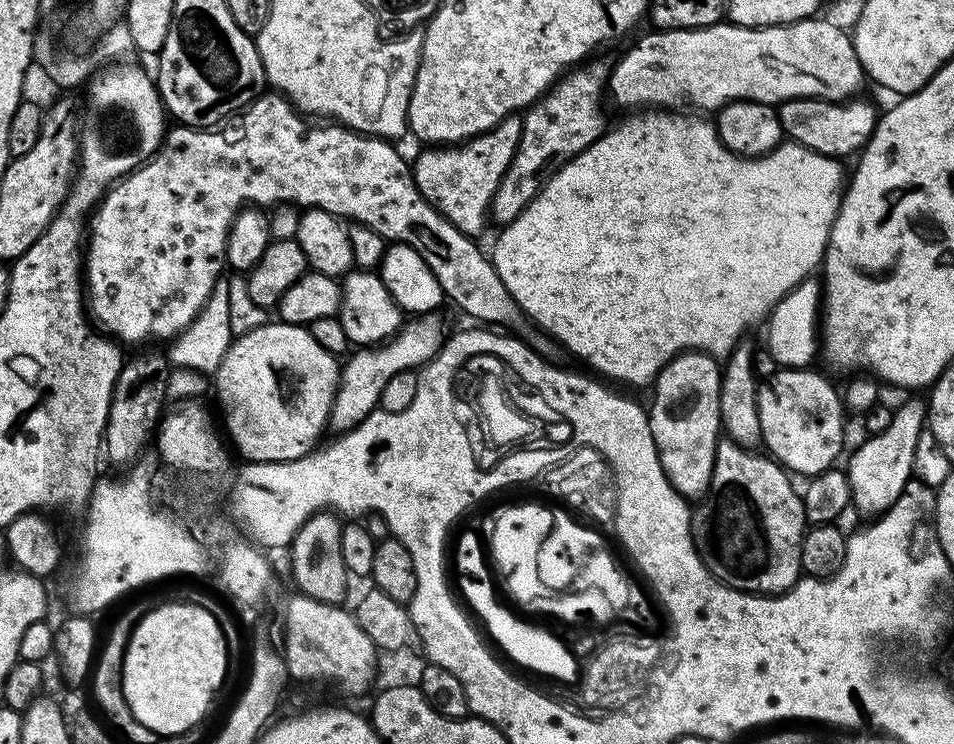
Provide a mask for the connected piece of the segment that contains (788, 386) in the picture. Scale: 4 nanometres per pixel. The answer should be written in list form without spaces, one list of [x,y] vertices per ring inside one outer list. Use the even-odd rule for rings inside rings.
[[[780,370],[771,380],[761,383],[756,393],[763,445],[771,459],[789,473],[815,478],[833,467],[840,447],[846,444],[845,405],[842,396],[824,376],[813,370]]]

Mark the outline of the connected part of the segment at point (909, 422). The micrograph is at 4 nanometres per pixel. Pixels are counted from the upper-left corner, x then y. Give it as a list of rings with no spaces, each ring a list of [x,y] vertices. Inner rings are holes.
[[[922,399],[908,400],[900,409],[896,408],[892,413],[892,424],[883,430],[877,431],[877,436],[872,436],[863,441],[855,449],[853,456],[848,460],[846,475],[848,485],[852,491],[852,504],[860,512],[876,512],[872,514],[883,514],[896,505],[896,501],[904,495],[904,487],[909,480],[913,479],[915,469],[916,449],[922,444],[920,431],[926,428],[926,404]]]

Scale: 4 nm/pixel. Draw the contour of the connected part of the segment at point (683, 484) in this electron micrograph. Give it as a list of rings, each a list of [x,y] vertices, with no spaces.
[[[690,352],[668,364],[654,381],[656,393],[652,396],[648,425],[666,478],[685,498],[700,496],[714,484],[716,446],[722,436],[721,375],[717,357],[707,356],[704,352]]]

